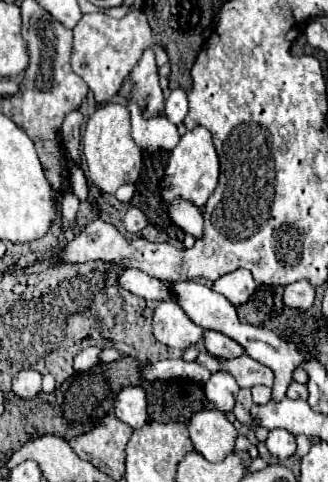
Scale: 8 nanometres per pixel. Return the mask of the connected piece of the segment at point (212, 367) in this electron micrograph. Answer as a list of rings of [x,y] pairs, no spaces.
[[[199,353],[199,357],[195,361],[203,367],[207,367],[211,373],[217,373],[217,371],[231,373],[237,379],[239,387],[255,387],[255,385],[271,387],[273,385],[273,371],[269,367],[261,365],[259,361],[251,359],[249,355],[221,361],[221,359],[209,357],[207,353]]]

